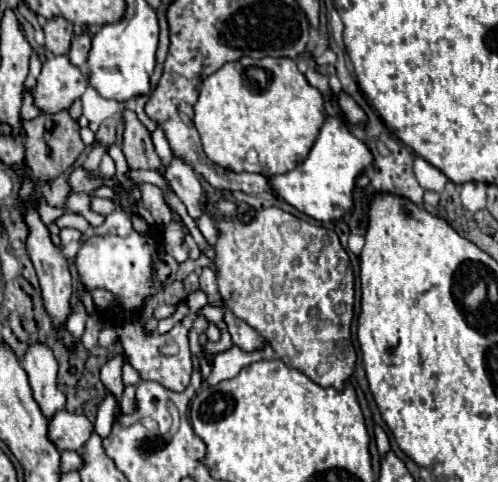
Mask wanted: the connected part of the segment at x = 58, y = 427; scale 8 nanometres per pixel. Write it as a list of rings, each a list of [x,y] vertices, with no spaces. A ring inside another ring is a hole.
[[[60,410],[50,422],[48,436],[56,442],[58,450],[80,450],[94,432],[94,424],[84,414],[70,414]]]

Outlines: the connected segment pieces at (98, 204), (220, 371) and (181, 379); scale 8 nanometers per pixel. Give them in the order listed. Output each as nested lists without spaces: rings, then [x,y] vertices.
[[[100,197],[91,198],[91,209],[94,212],[107,216],[115,209],[115,204],[111,200],[104,200]]]
[[[234,346],[234,348],[230,348],[228,352],[222,352],[222,354],[214,356],[214,360],[212,360],[212,374],[208,376],[206,382],[208,382],[210,386],[216,386],[216,384],[222,382],[222,380],[230,380],[230,378],[234,378],[244,366],[248,366],[248,364],[260,360],[260,358],[262,358],[260,352],[256,352],[256,354],[244,354],[238,346]]]
[[[194,290],[188,298],[186,298],[186,304],[190,306],[190,314],[178,322],[168,334],[158,334],[156,330],[150,334],[150,336],[144,336],[138,320],[126,320],[124,324],[120,324],[118,328],[118,334],[120,334],[120,342],[124,346],[124,352],[126,356],[130,358],[130,364],[132,368],[140,374],[142,380],[154,380],[158,384],[162,384],[164,388],[172,390],[172,392],[180,392],[180,384],[188,384],[190,382],[190,376],[192,376],[192,362],[190,362],[190,356],[186,352],[180,352],[180,332],[188,332],[194,318],[196,318],[196,312],[208,302],[208,296],[202,292],[202,290]]]

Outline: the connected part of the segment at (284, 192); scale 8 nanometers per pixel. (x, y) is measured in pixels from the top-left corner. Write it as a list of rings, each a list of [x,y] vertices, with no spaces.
[[[326,118],[308,158],[286,174],[270,176],[268,182],[278,198],[318,222],[328,222],[338,220],[344,216],[344,212],[352,210],[352,188],[356,176],[364,172],[370,164],[372,152],[350,132],[346,122],[340,118]]]

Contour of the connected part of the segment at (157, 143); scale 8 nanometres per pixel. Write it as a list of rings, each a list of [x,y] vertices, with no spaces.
[[[156,128],[156,130],[152,132],[152,140],[154,140],[154,148],[156,148],[158,156],[162,158],[162,162],[168,164],[168,162],[172,160],[172,148],[170,148],[170,144],[168,144],[168,140],[166,140],[164,130],[162,130],[162,128]]]

